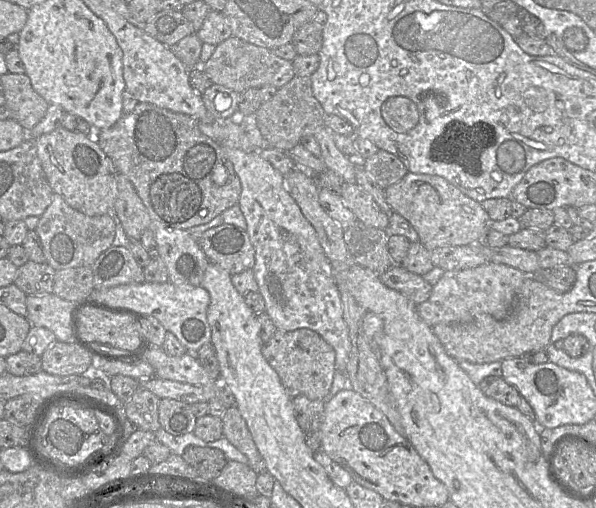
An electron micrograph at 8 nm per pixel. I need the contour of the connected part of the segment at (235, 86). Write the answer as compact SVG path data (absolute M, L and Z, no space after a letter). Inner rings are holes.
M235 36L218 44L202 69L214 84L222 85L238 94L249 88L260 89L265 85L279 89L296 76L291 61L280 58L274 50L248 43Z

